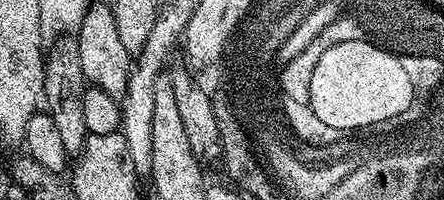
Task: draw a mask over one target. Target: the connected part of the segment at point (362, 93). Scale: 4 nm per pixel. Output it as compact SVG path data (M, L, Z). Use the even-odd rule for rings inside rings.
M364 40L340 42L332 50L324 50L320 62L312 70L309 105L316 118L327 129L368 128L400 115L413 102L409 67L402 65L392 51Z

